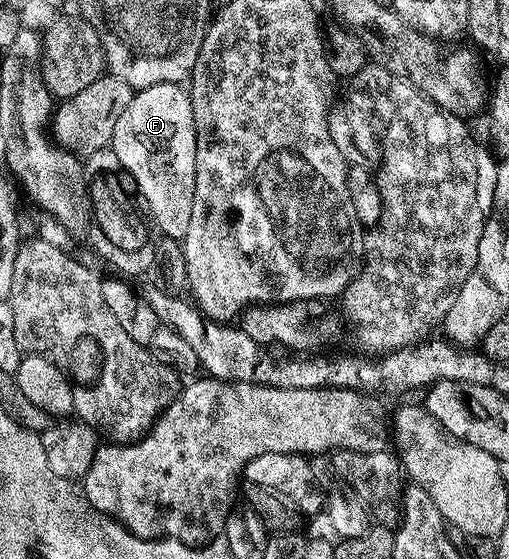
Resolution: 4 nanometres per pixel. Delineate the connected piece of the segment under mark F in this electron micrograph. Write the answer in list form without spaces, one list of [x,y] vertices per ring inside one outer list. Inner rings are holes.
[[[177,83],[136,90],[113,119],[111,147],[147,213],[149,208],[152,224],[157,224],[166,237],[184,238],[189,222],[187,182],[193,172],[194,147],[193,112],[188,92]]]

